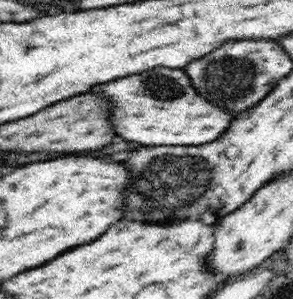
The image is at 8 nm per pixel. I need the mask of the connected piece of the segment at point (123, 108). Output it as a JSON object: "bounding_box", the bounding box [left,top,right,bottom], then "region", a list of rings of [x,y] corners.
{"bounding_box":[91,67,233,145],"region":[[[155,67],[125,79],[115,79],[101,87],[93,87],[91,91],[101,91],[111,103],[115,133],[141,145],[203,145],[215,141],[233,119],[229,111],[201,99],[191,87],[185,71],[169,67]]]}

